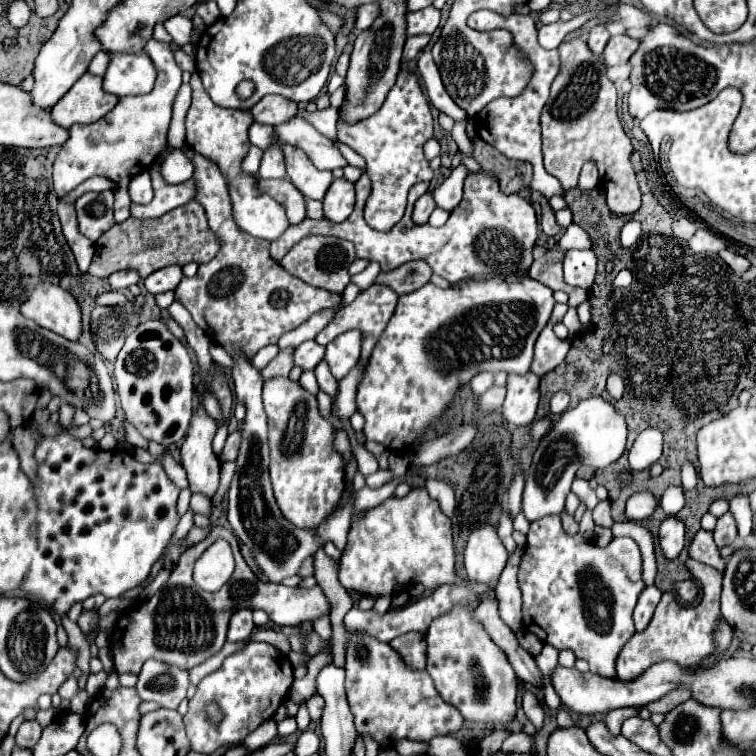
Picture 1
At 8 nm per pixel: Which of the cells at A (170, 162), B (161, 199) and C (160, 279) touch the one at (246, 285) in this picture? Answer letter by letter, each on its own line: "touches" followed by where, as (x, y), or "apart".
A: touches (188, 161)
B: touches (193, 188)
C: touches (178, 284)

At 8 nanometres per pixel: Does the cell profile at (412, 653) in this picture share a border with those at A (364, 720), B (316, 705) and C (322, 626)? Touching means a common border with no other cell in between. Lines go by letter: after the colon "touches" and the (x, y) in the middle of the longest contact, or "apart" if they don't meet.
A: touches (403, 660)
B: apart
C: apart

